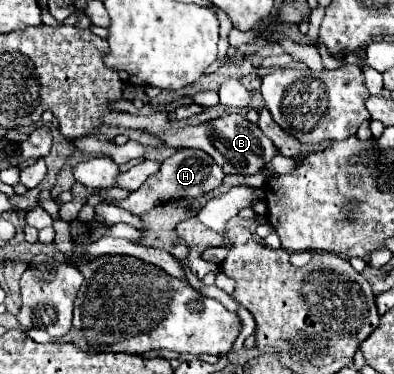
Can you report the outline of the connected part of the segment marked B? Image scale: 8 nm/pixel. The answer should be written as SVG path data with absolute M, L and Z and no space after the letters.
M109 113L105 115L103 123L107 125L123 125L123 127L131 127L131 129L149 129L153 135L157 135L159 139L163 139L167 145L171 147L191 147L191 149L201 149L207 155L211 155L225 173L235 173L235 175L255 175L259 173L275 155L277 155L277 147L273 147L273 143L269 143L269 139L263 135L263 131L251 123L245 115L239 113L231 113L225 117L219 117L215 121L203 123L203 125L187 125L183 129L173 129L171 127L171 119L165 113L153 113L153 115L131 115L131 113Z

